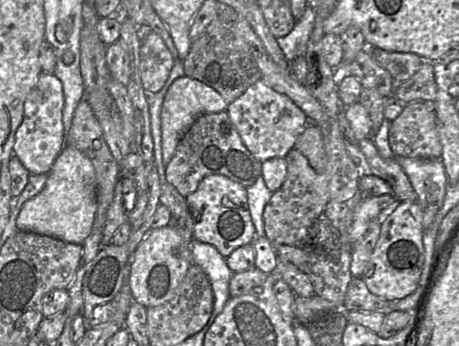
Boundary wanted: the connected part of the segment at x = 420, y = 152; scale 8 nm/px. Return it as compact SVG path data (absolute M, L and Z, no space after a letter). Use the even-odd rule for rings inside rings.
M414 101L391 122L388 135L394 156L440 159L442 144L434 103Z

